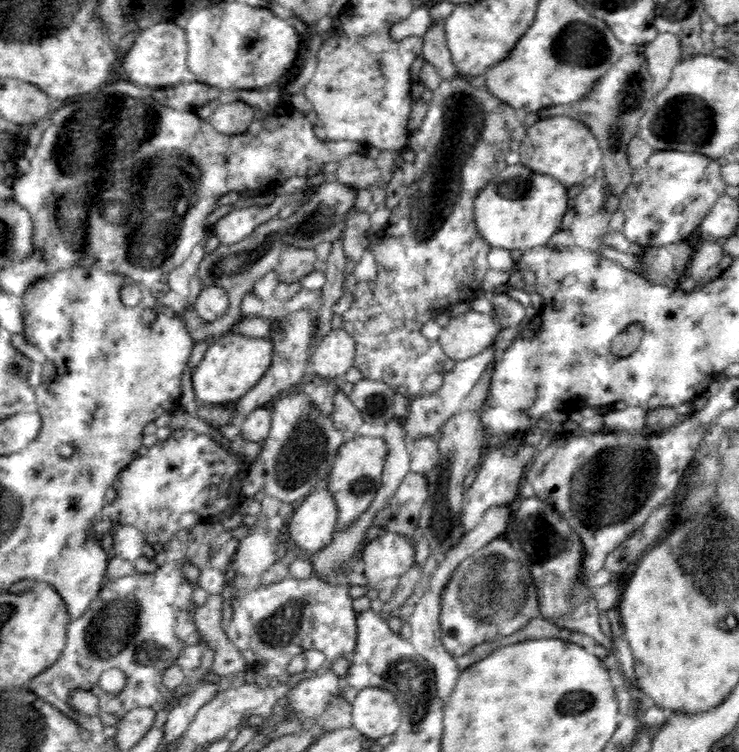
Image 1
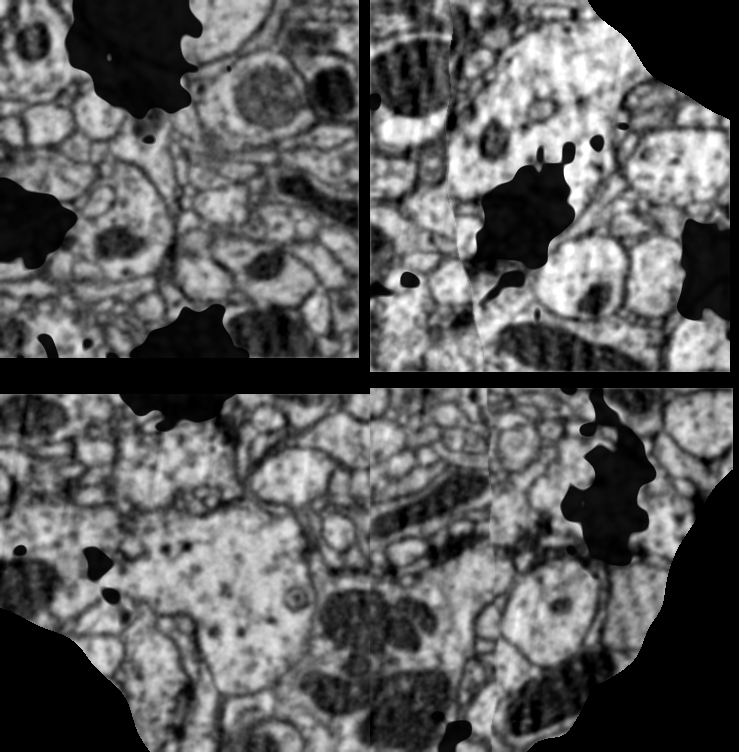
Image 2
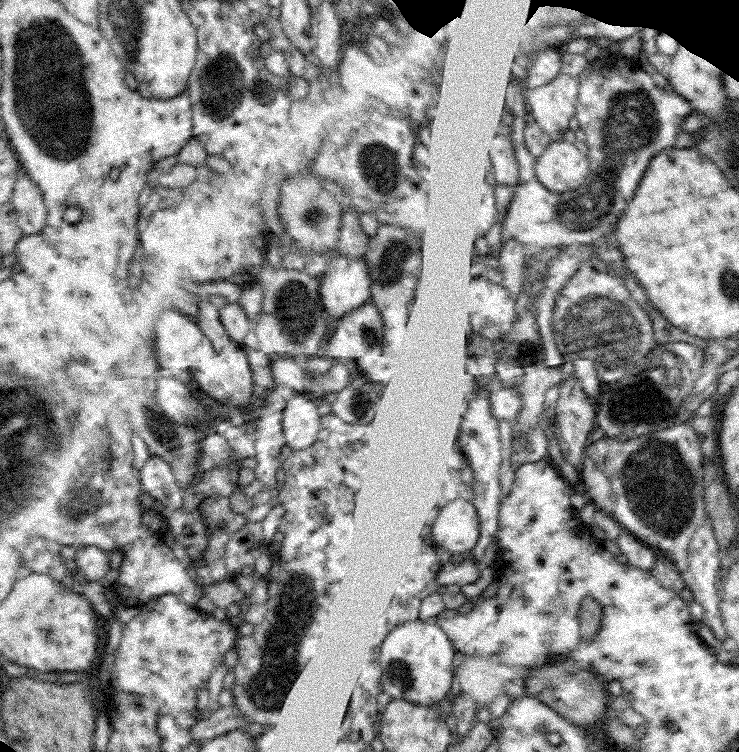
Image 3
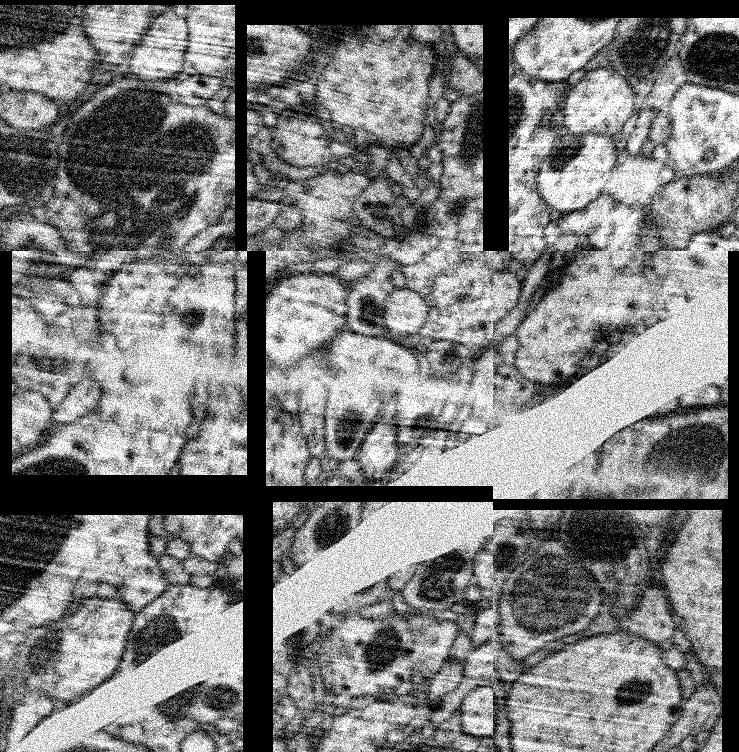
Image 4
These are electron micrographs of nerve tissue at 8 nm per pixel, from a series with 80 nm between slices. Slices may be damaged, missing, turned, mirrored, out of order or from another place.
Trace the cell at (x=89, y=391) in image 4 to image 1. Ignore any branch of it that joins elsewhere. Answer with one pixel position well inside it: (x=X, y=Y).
(x=8, y=437)

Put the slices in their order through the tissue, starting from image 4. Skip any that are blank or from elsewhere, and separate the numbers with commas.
4, 3, 1, 2

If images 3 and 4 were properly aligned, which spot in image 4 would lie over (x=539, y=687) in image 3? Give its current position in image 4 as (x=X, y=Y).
(x=677, y=192)

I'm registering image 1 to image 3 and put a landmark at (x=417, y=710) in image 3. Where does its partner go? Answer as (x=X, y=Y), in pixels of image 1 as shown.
(x=556, y=169)

